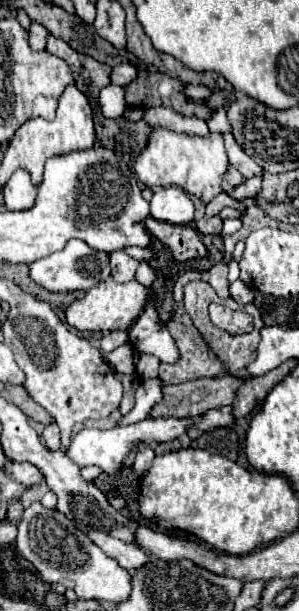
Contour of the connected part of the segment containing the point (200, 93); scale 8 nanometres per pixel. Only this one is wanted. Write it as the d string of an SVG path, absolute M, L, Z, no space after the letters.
M184 86L184 94L188 96L188 98L192 98L194 102L202 102L202 100L206 100L212 92L206 88L206 86Z

